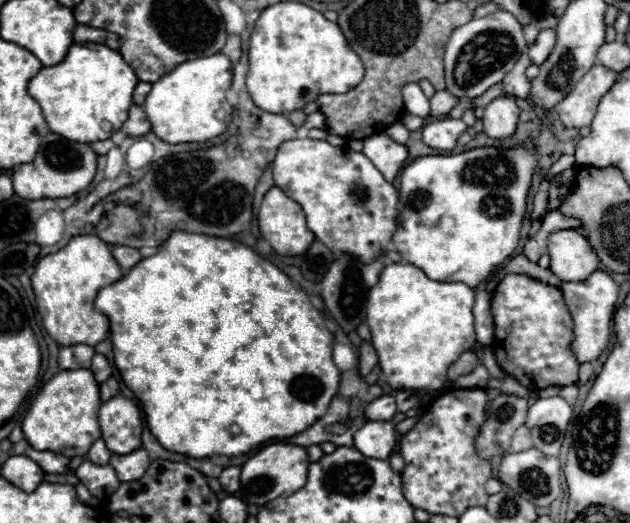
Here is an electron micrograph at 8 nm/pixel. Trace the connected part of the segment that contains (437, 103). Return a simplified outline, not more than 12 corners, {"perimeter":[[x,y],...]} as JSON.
{"perimeter":[[448,90],[430,98],[430,116],[446,116],[460,98],[452,98]]}

